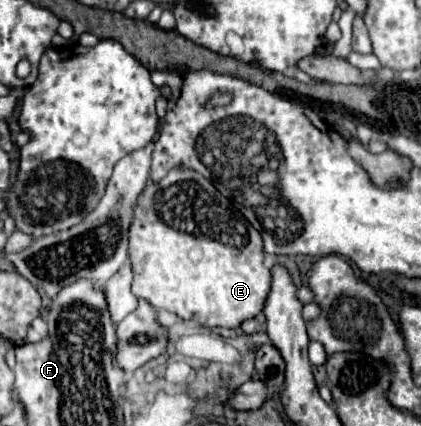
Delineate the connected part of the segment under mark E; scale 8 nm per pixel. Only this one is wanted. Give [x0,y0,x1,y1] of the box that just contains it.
[128,166,270,393]

